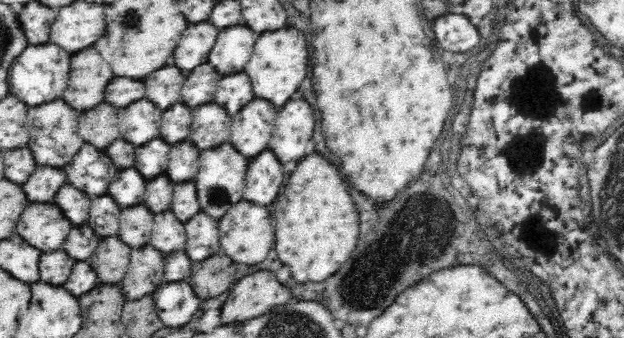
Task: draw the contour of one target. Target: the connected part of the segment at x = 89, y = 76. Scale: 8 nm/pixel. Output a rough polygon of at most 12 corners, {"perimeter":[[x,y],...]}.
{"perimeter":[[95,48],[71,58],[63,98],[76,111],[103,102],[109,64]]}

